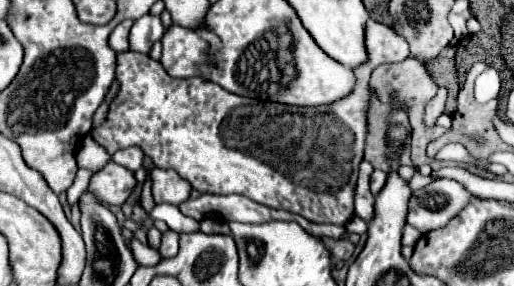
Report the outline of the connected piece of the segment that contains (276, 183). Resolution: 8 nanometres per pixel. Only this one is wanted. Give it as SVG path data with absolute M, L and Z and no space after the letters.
M369 19L367 23L367 35L365 35L365 47L369 51L369 59L367 63L363 63L361 67L355 69L355 77L357 77L357 85L353 89L353 93L333 105L325 105L325 107L291 107L291 105L281 105L281 103L271 103L271 101L257 101L257 99L249 99L249 97L239 97L233 95L229 91L225 91L223 87L203 81L201 77L191 77L191 79L173 79L167 75L167 71L163 69L163 65L159 61L153 61L149 55L141 55L141 53L133 53L133 51L125 51L117 55L117 79L121 83L121 91L115 97L115 101L109 107L109 115L107 121L97 127L93 131L93 139L103 145L107 149L109 155L113 155L119 149L127 149L131 145L137 145L145 151L147 157L151 157L155 167L161 169L173 169L177 171L185 181L189 181L189 185L193 189L197 189L199 193L215 193L215 195L245 195L261 205L273 207L273 209L285 209L291 213L297 213L313 223L331 223L331 225L347 225L347 221L351 221L351 217L355 215L353 209L353 195L355 195L355 185L357 185L357 173L359 173L359 163L363 159L363 145L365 145L365 135L367 135L367 125L365 125L365 109L369 109L369 101L371 101L371 89L369 89L369 75L375 67L379 67L383 61L403 61L409 57L409 45L403 39L403 35L397 35L391 27L377 23L373 19Z

